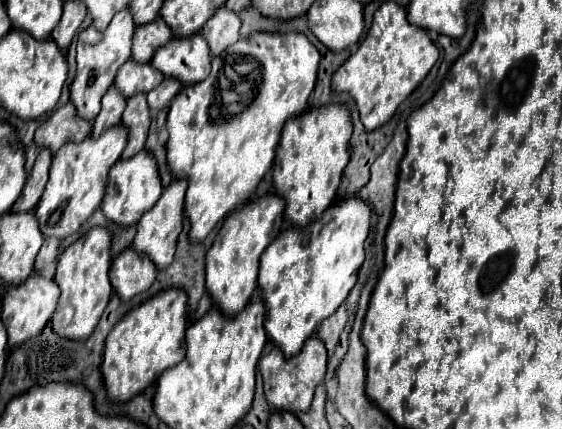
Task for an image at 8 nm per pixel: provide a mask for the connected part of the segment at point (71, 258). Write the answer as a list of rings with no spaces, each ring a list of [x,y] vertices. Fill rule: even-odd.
[[[92,228],[60,254],[54,280],[60,286],[62,294],[50,322],[58,336],[80,340],[80,338],[88,338],[96,328],[112,294],[110,278],[108,278],[108,270],[112,262],[110,246],[112,246],[112,232],[106,228]],[[68,310],[70,310],[70,318],[68,318]]]

